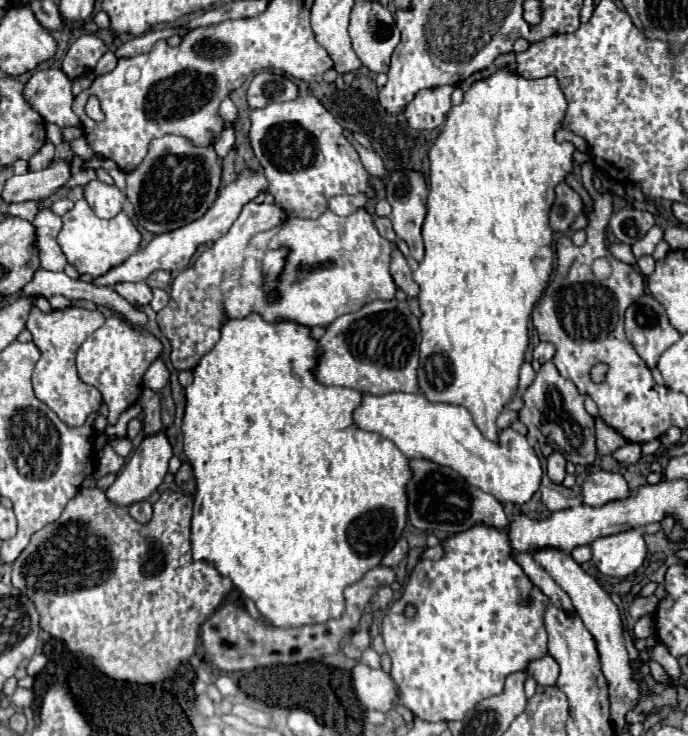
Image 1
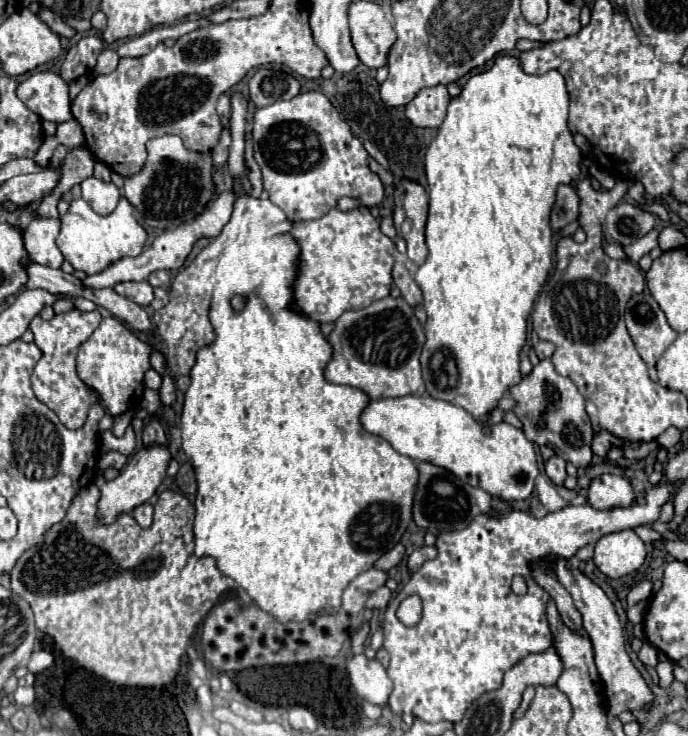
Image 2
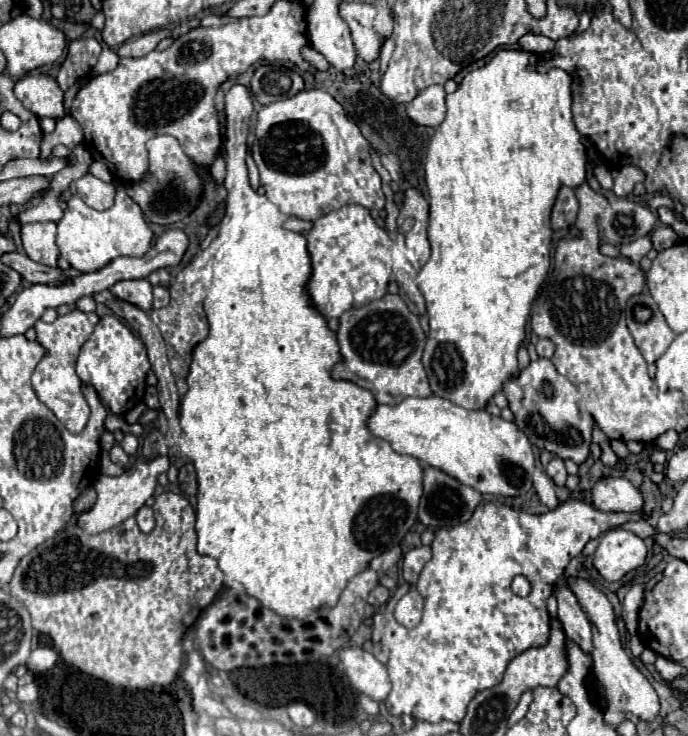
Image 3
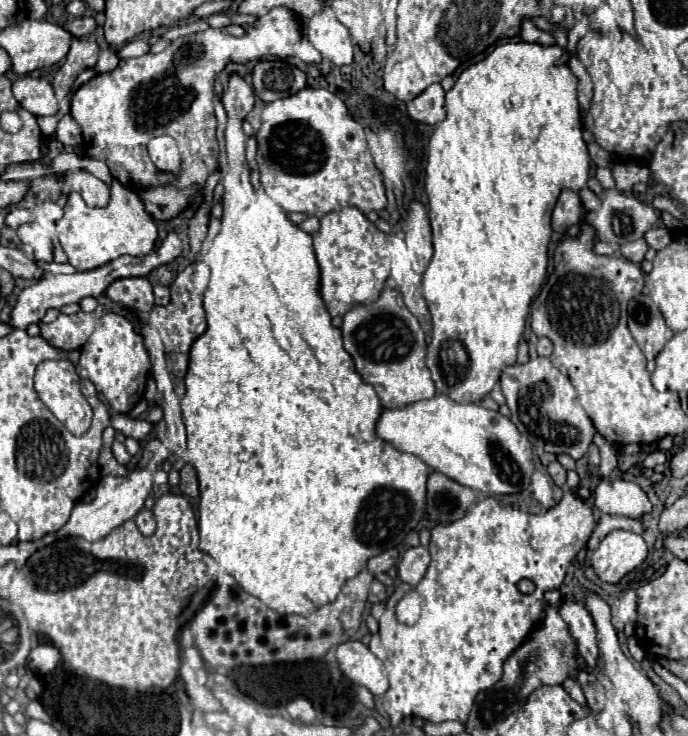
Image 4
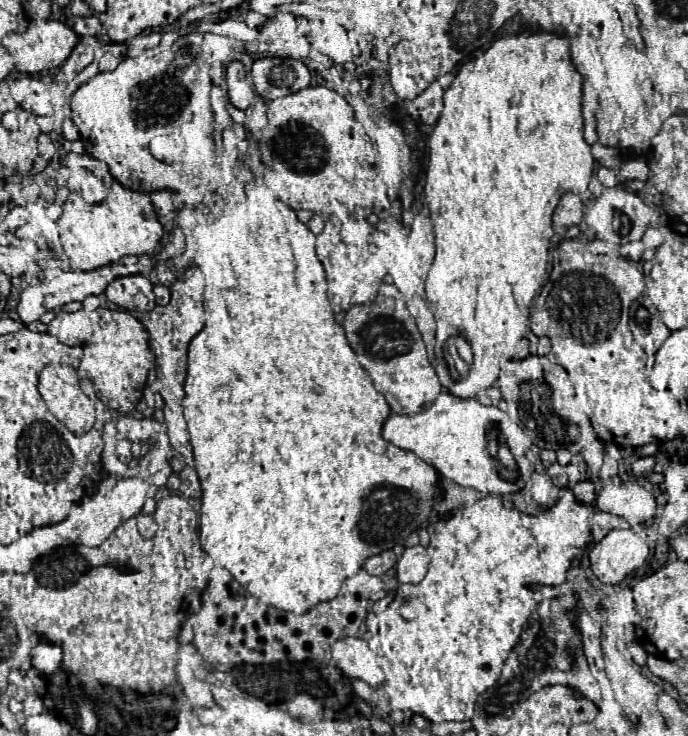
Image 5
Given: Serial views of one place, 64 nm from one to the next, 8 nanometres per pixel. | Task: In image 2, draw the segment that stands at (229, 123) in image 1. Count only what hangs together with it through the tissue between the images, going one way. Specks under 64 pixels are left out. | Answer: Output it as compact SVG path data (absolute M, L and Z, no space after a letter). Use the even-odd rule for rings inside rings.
M228 94L220 96L220 100L218 100L218 114L220 114L222 124L228 126L228 122L230 122L230 98L228 98Z

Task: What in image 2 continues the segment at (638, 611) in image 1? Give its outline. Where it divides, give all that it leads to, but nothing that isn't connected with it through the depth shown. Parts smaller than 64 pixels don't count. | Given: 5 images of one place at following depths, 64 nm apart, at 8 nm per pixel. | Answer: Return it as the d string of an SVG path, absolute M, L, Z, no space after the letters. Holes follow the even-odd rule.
M644 600L644 602L638 602L636 606L632 606L632 608L628 608L628 618L630 618L630 622L634 622L634 624L638 624L638 622L642 622L644 620L644 614L646 614L646 610L648 610L648 600Z

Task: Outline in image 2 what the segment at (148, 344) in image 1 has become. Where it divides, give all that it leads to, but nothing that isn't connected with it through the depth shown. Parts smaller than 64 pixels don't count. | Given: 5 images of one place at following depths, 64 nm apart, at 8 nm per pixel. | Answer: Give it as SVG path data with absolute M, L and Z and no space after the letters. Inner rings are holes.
M108 316L94 330L94 334L80 346L76 366L78 376L84 384L96 390L102 404L108 408L110 416L116 418L126 410L134 408L144 392L144 372L150 370L152 346L140 340L122 320Z

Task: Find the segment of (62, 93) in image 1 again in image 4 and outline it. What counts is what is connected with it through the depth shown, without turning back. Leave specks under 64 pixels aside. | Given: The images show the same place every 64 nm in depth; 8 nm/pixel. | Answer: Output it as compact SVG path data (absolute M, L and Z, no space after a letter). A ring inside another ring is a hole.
M22 76L12 84L12 92L18 104L32 112L34 116L50 116L58 112L54 88L44 78Z

